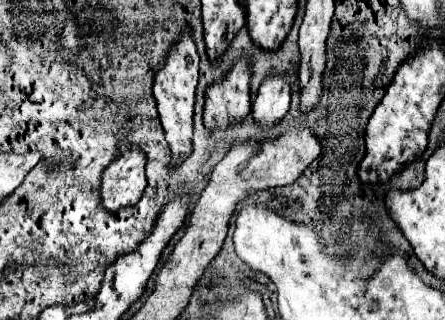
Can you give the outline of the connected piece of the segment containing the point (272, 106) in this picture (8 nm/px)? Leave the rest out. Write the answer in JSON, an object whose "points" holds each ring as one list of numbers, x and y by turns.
{"points":[[270,76,258,90,252,104,252,116,262,126,278,124,290,106,290,84,284,76]]}

